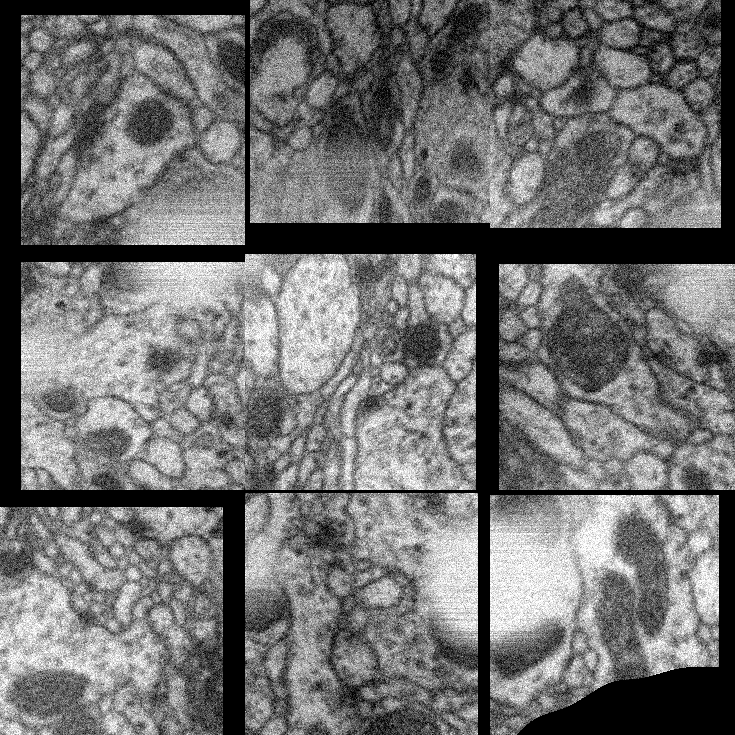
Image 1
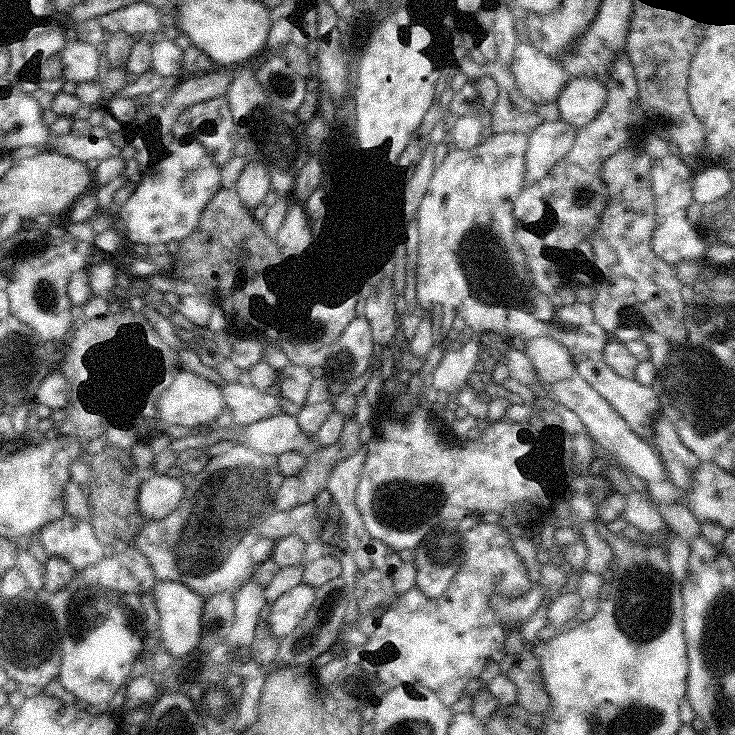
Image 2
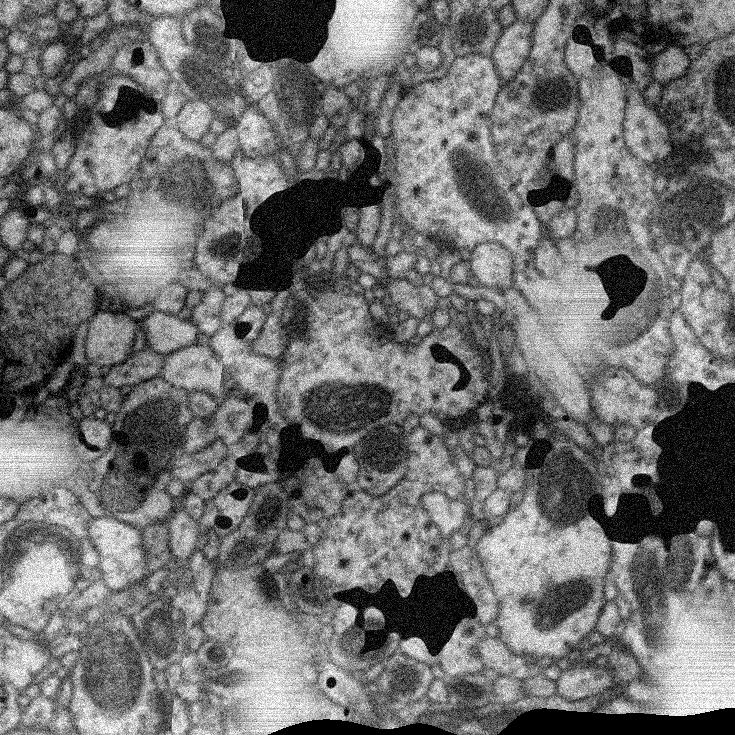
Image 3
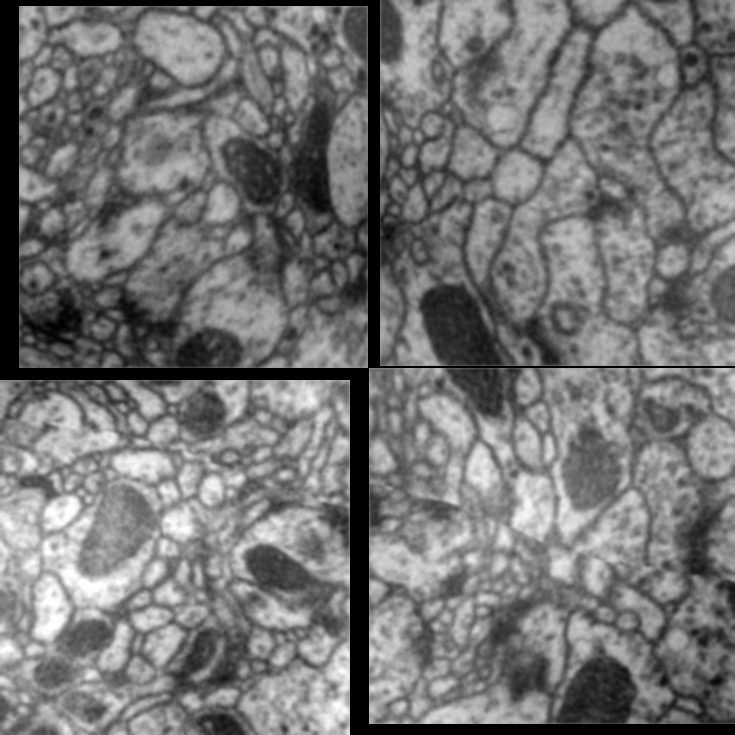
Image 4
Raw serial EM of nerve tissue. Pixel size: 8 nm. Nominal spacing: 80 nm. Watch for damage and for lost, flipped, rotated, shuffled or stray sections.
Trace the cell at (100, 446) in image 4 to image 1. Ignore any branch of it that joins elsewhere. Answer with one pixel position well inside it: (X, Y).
(545, 62)

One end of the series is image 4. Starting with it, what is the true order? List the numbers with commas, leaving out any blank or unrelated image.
4, 2, 3, 1

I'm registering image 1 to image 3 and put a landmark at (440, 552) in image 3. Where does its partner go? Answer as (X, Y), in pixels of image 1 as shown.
(192, 374)

